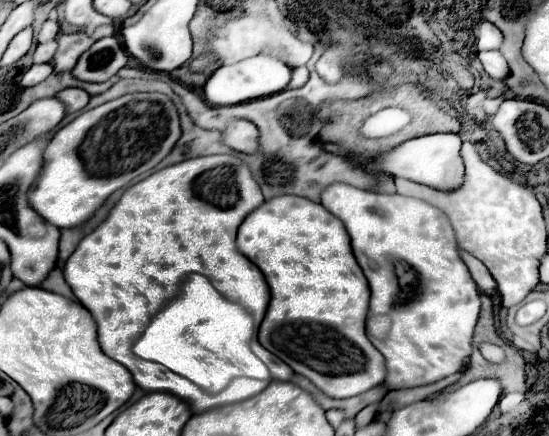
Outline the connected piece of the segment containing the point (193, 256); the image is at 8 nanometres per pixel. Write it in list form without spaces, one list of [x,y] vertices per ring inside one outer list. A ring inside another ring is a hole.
[[[201,156],[201,158],[191,158],[191,160],[179,162],[175,166],[163,168],[163,170],[151,174],[149,178],[141,180],[139,184],[127,188],[125,194],[121,196],[121,200],[115,204],[115,208],[109,214],[109,218],[99,228],[95,228],[89,236],[85,236],[81,240],[81,244],[77,246],[77,250],[65,262],[65,268],[63,268],[65,282],[71,286],[73,294],[77,296],[77,300],[95,318],[95,322],[97,322],[97,340],[101,344],[101,350],[109,358],[113,358],[119,364],[123,364],[133,374],[135,384],[141,386],[145,392],[169,392],[169,394],[185,400],[193,414],[201,414],[201,412],[217,408],[217,406],[225,406],[225,404],[241,402],[245,398],[253,398],[261,390],[267,388],[269,380],[235,378],[223,392],[207,394],[207,392],[201,392],[199,386],[195,386],[193,382],[185,380],[183,376],[173,374],[165,366],[137,358],[133,354],[133,350],[131,350],[133,342],[145,332],[145,326],[149,326],[149,322],[157,314],[157,310],[161,310],[161,306],[165,306],[171,298],[175,298],[179,294],[181,284],[185,282],[185,276],[189,272],[199,272],[199,274],[207,276],[217,292],[221,292],[231,302],[237,302],[243,308],[247,308],[249,314],[255,318],[255,322],[263,320],[267,304],[269,304],[267,282],[265,282],[261,270],[257,266],[253,266],[253,262],[249,262],[249,258],[245,258],[235,248],[237,228],[241,226],[245,216],[249,212],[253,212],[261,204],[263,204],[263,194],[259,190],[259,184],[253,180],[253,176],[249,172],[249,166],[243,164],[239,158],[235,158],[235,156]],[[223,166],[233,170],[227,178],[231,178],[231,176],[233,176],[233,180],[237,178],[237,190],[239,190],[237,204],[233,204],[231,208],[223,210],[223,208],[219,208],[219,204],[213,206],[213,204],[209,204],[205,200],[191,198],[191,182],[195,178],[203,178],[203,172],[217,170],[217,168],[223,168]]]

